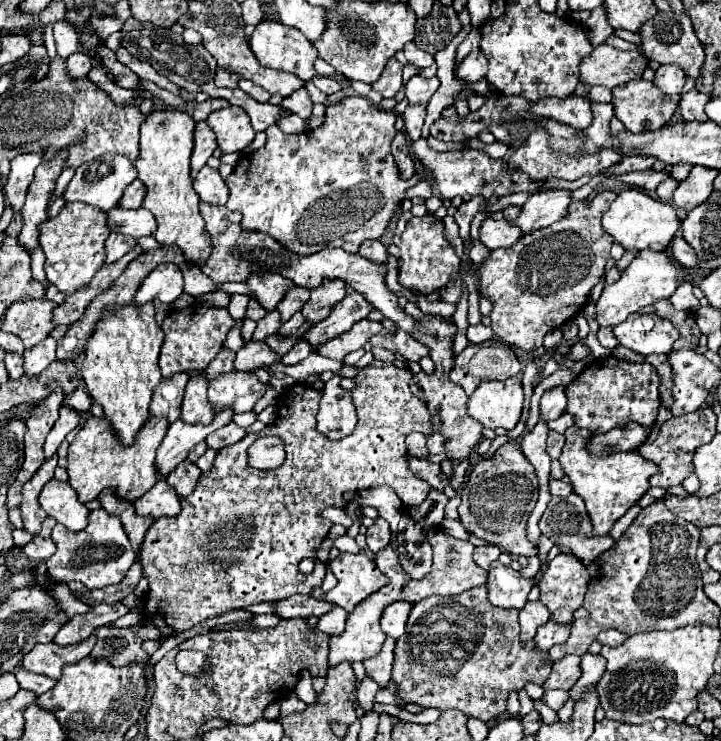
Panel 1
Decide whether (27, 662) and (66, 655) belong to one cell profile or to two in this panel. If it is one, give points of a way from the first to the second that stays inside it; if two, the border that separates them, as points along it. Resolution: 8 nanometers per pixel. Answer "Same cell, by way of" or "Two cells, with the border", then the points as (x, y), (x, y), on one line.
Same cell, by way of (53, 646)

